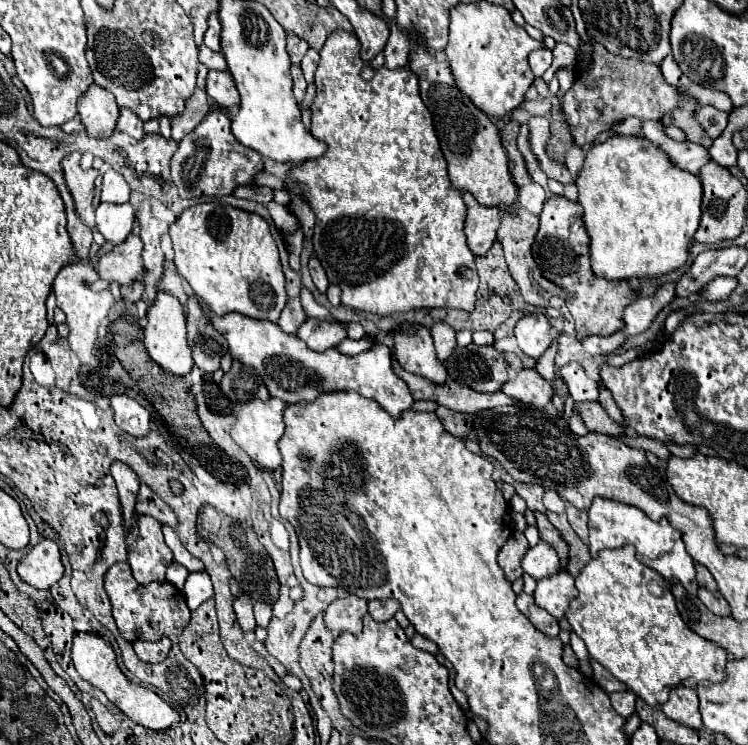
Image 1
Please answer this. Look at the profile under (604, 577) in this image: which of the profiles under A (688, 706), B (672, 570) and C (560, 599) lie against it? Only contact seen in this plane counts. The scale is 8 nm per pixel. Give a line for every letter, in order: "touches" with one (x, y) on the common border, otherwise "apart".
A: touches (674, 688)
B: touches (634, 557)
C: touches (573, 597)

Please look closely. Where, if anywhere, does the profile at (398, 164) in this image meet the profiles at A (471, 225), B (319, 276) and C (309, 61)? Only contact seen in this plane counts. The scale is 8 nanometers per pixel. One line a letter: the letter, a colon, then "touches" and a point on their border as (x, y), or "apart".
A: touches (463, 226)
B: touches (322, 267)
C: touches (317, 67)

